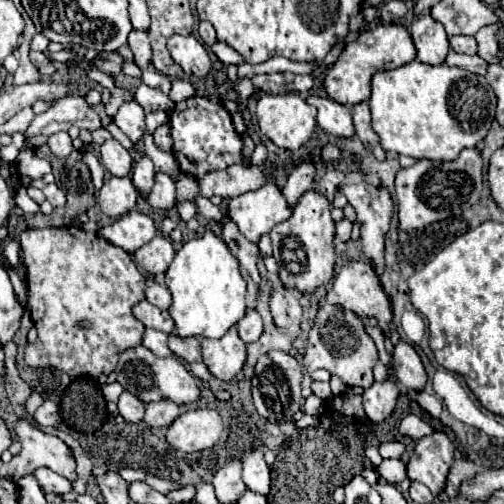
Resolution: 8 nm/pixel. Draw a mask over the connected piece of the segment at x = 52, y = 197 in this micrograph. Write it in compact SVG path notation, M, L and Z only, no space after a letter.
M53 183L53 185L45 185L43 195L45 195L45 199L47 199L53 207L61 207L61 205L65 205L65 195L63 195L63 191L61 191L55 183Z

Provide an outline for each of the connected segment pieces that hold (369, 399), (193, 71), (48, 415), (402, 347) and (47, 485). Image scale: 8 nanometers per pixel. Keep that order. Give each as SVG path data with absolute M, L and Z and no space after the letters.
M387 379L383 383L373 383L363 391L363 409L371 423L383 423L395 409L399 397L399 387Z
M171 35L167 41L167 49L187 75L195 75L195 77L203 79L209 73L209 69L211 69L209 55L207 55L205 47L201 45L201 41L195 39L193 35L187 35L187 37Z
M45 401L33 415L33 419L41 425L41 427L49 427L49 425L57 425L59 423L59 407L53 401Z
M403 341L397 343L395 353L393 353L393 361L395 361L397 379L407 391L423 391L425 389L427 373L423 369L419 355L415 353L415 349L411 345L407 345Z
M37 469L35 477L45 493L55 493L55 495L65 495L71 491L71 481L65 479L63 475L57 475L51 469Z

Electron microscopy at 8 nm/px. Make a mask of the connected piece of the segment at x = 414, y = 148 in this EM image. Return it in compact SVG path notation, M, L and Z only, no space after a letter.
M411 61L393 71L377 71L371 79L371 127L379 135L387 153L409 155L415 159L453 161L465 147L475 147L489 131L495 119L495 93L487 85L485 77L447 65L427 65Z

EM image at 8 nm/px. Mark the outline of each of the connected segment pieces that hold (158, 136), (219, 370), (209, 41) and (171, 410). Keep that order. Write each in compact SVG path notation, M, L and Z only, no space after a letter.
M159 125L153 133L155 137L155 145L163 151L171 151L171 131L169 131L169 125Z
M235 327L219 339L201 339L201 347L203 363L221 381L231 381L245 365L247 345L239 339Z
M201 21L201 23L199 23L199 37L201 37L201 39L203 39L203 43L205 43L205 45L209 45L209 47L217 41L213 25L211 25L211 23L207 23L207 21Z
M161 399L161 401L153 401L147 405L143 421L153 429L165 429L167 425L171 425L171 421L177 415L179 415L179 405L169 399Z

